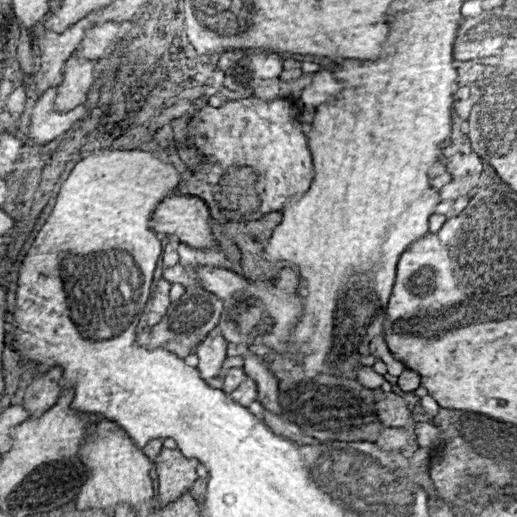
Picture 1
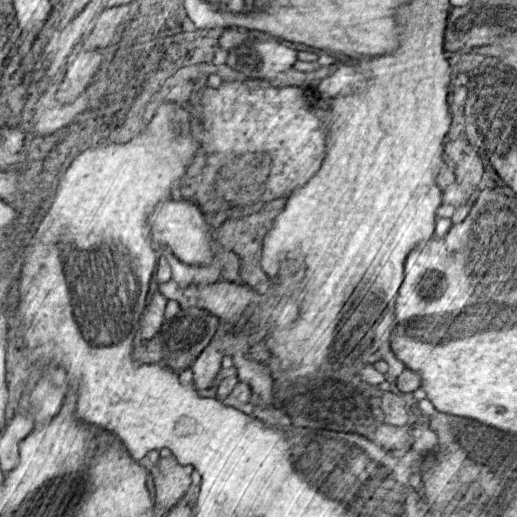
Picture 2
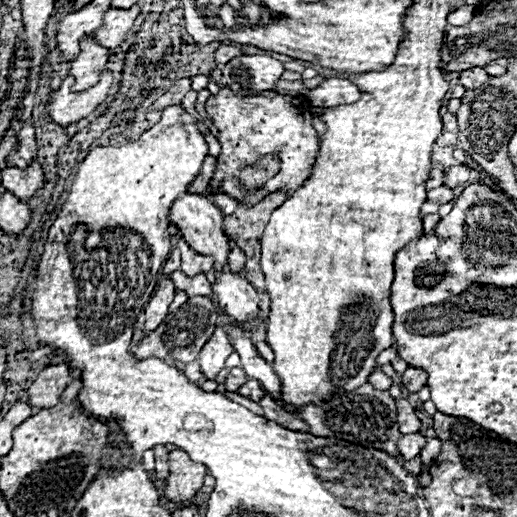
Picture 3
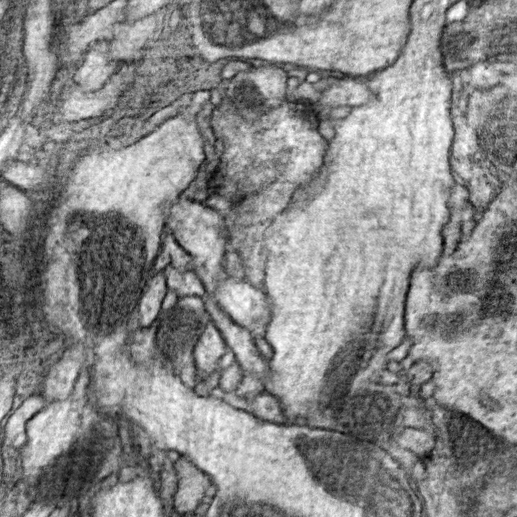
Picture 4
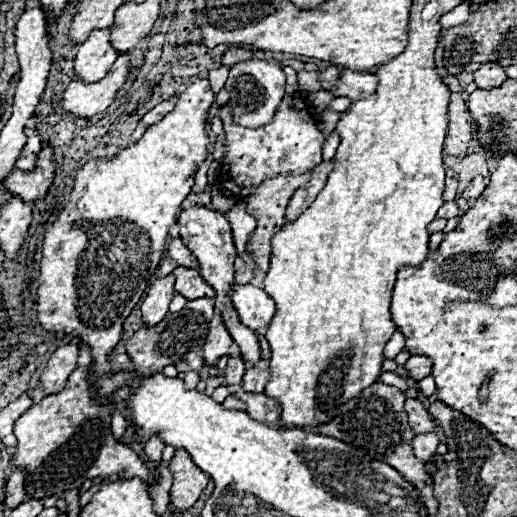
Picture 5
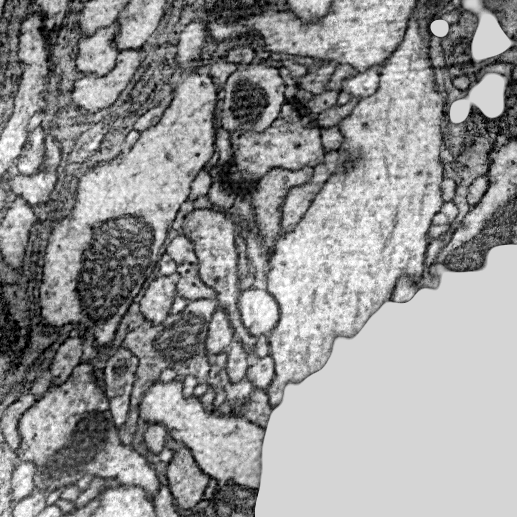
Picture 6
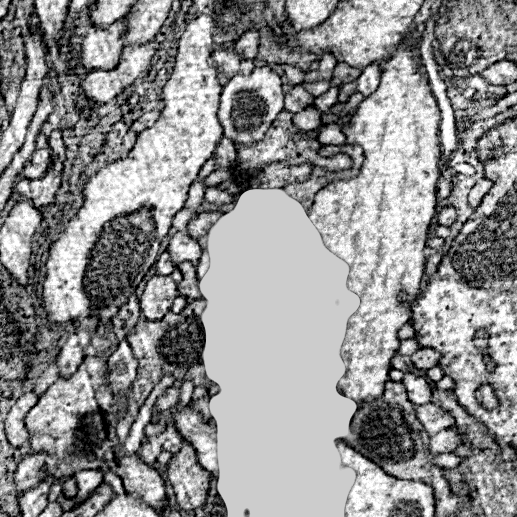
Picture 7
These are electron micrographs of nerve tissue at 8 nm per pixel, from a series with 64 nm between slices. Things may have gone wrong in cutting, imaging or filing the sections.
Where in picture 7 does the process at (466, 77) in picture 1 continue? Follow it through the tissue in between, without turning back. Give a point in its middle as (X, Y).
(503, 73)

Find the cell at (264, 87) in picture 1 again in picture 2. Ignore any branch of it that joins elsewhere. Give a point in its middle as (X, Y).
(292, 79)

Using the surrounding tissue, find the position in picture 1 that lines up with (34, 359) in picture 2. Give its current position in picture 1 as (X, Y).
(31, 358)

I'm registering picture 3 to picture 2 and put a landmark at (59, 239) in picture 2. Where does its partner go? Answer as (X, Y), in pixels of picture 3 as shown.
(70, 239)

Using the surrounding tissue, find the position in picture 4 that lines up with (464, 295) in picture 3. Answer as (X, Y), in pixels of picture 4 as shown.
(480, 304)

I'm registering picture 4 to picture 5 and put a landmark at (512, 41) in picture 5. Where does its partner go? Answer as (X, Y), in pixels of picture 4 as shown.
(509, 37)

